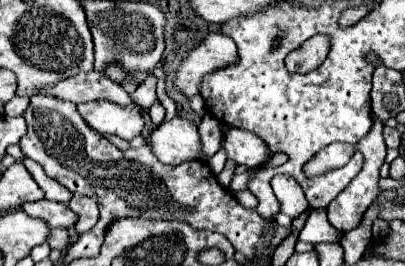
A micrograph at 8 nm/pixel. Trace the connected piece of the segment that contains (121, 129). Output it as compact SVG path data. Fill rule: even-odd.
M100 100L78 104L78 114L86 124L104 136L118 136L122 140L136 138L144 128L144 118L132 108L120 108L118 104Z

